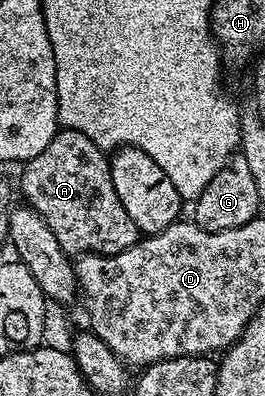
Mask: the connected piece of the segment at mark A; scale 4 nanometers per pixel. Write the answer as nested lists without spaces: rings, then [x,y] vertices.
[[[59,130],[52,141],[48,141],[48,149],[44,149],[40,157],[27,161],[21,171],[25,206],[45,221],[48,229],[56,235],[56,241],[60,241],[60,249],[64,249],[66,255],[115,255],[124,253],[124,249],[140,241],[138,226],[132,221],[132,217],[128,217],[124,205],[120,205],[120,197],[116,197],[107,152],[97,147],[84,133]]]

